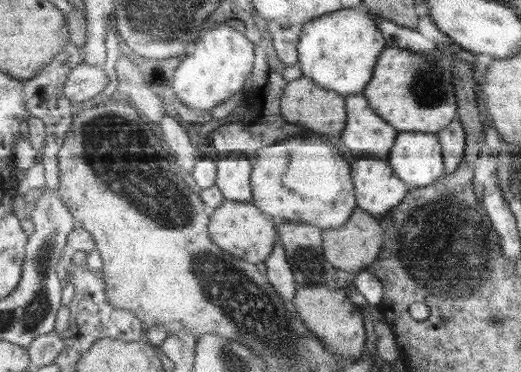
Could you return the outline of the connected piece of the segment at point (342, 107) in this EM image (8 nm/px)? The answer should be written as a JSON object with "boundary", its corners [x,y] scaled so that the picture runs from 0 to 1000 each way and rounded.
{"boundary":[[[578,207],[564,215],[549,237],[541,272],[545,312],[557,331],[587,341],[605,363],[645,366],[656,374],[664,344],[670,339],[668,261],[645,242],[631,242],[612,231],[601,212]]]}

